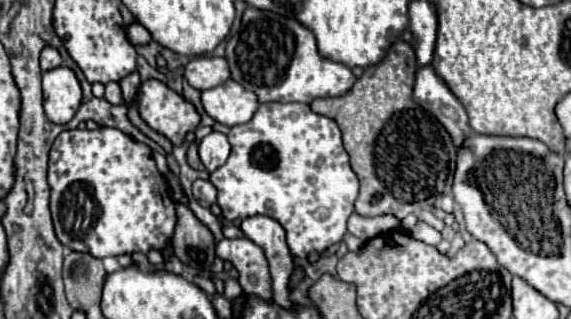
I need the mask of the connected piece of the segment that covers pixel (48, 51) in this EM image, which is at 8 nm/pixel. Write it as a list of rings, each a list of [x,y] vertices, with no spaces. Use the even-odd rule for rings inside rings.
[[[46,46],[46,48],[42,50],[42,56],[40,56],[40,66],[42,66],[42,70],[46,72],[46,70],[52,70],[52,68],[58,68],[60,64],[62,64],[60,52],[58,52],[54,46]]]

